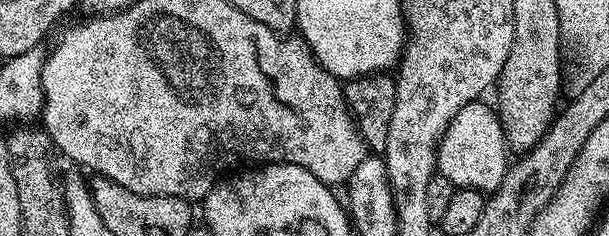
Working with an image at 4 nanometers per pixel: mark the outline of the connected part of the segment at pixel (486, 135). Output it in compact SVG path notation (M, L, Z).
M486 101L464 105L452 117L445 135L438 142L436 171L437 174L448 177L456 189L467 187L473 191L489 193L498 188L500 181L504 181L508 166L508 146L497 110L489 102L482 102Z

